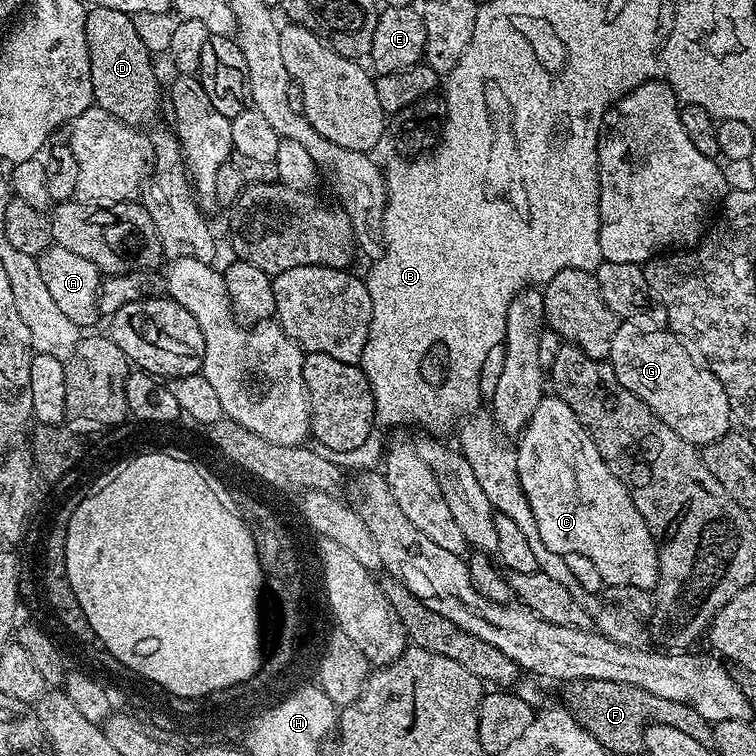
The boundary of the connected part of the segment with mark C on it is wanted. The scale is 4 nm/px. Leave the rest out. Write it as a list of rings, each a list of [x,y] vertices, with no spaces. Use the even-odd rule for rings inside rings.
[[[548,394],[544,397],[548,404],[544,408],[539,408],[540,412],[534,410],[533,416],[536,418],[536,424],[532,425],[532,432],[528,434],[528,456],[536,452],[536,444],[544,444],[544,440],[552,440],[552,448],[540,448],[540,456],[544,456],[544,468],[548,468],[548,476],[552,476],[552,484],[528,484],[528,491],[532,492],[530,501],[530,510],[536,508],[533,512],[535,521],[538,524],[538,531],[542,536],[542,542],[546,547],[557,551],[558,554],[583,554],[598,566],[598,572],[602,574],[605,585],[608,586],[638,586],[649,590],[655,589],[658,579],[658,565],[656,563],[656,553],[658,545],[652,539],[650,530],[639,512],[632,512],[634,502],[628,504],[630,494],[624,496],[626,486],[620,488],[623,484],[616,478],[612,480],[614,474],[608,476],[604,468],[600,468],[600,459],[602,454],[596,456],[599,452],[598,446],[592,448],[594,444],[588,444],[590,434],[584,436],[587,429],[580,432],[576,428],[578,418],[572,420],[574,410],[568,412],[570,406],[564,408],[566,402],[562,401],[556,404],[560,398],[555,394]]]

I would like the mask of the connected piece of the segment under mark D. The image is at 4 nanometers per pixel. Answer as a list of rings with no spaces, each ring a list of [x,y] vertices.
[[[92,8],[86,18],[86,42],[90,54],[90,82],[95,107],[114,114],[123,124],[144,126],[160,108],[160,80],[152,65],[153,53],[135,29],[129,13]]]

